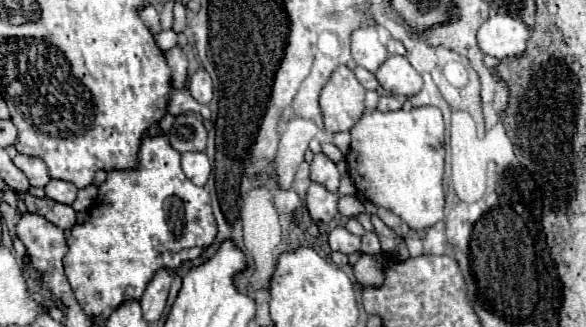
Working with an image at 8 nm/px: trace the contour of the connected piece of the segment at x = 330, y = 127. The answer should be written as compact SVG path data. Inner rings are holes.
M338 66L320 92L326 132L348 132L364 114L364 88L348 66Z

